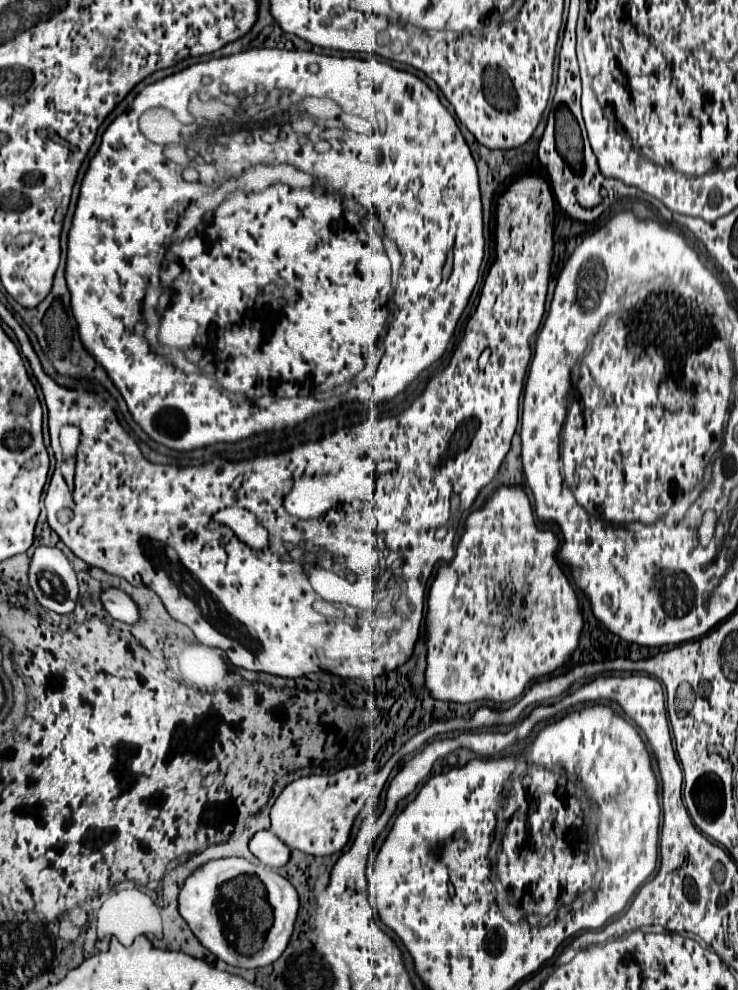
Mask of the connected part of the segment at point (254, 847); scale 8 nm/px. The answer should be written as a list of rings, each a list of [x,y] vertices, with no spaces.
[[[261,830],[253,834],[249,842],[249,850],[261,864],[267,864],[271,868],[285,866],[291,854],[291,850],[271,830]]]

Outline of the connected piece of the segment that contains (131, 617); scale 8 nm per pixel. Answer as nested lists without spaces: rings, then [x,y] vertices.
[[[107,588],[101,592],[99,596],[103,608],[115,618],[115,620],[121,620],[121,622],[127,622],[127,624],[135,624],[139,620],[139,610],[135,606],[135,602],[123,592],[123,590],[117,590],[117,588]]]

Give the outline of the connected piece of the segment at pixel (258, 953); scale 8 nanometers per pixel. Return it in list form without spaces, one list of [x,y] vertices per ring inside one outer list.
[[[219,858],[205,862],[191,876],[187,876],[179,892],[179,914],[189,924],[197,940],[217,958],[239,968],[259,968],[275,962],[287,948],[297,918],[297,910],[299,898],[293,884],[281,874],[271,872],[267,868],[263,868],[261,882],[261,878],[257,876],[257,866],[247,862],[245,858]]]

